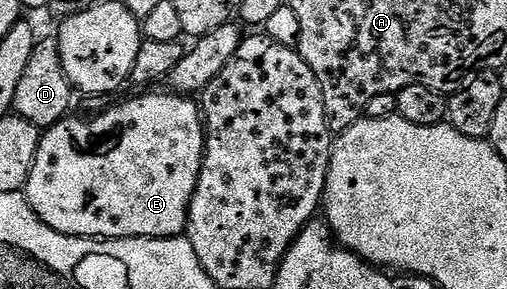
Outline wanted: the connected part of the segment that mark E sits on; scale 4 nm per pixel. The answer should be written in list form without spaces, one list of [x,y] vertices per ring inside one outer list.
[[[142,92],[139,98],[130,98],[95,118],[74,118],[67,116],[56,125],[49,127],[40,140],[40,148],[36,152],[36,160],[32,164],[30,178],[26,181],[24,191],[31,208],[40,216],[48,228],[61,234],[77,238],[97,238],[109,240],[112,238],[177,238],[187,229],[190,220],[190,201],[196,192],[196,186],[202,172],[202,158],[206,155],[206,124],[199,103],[193,97],[165,92]]]

